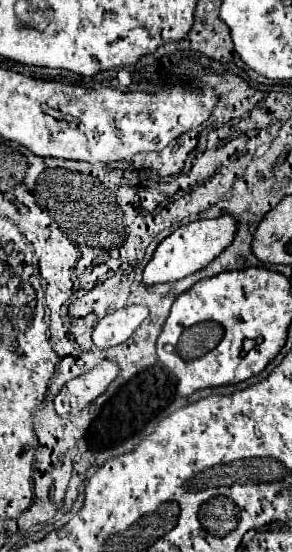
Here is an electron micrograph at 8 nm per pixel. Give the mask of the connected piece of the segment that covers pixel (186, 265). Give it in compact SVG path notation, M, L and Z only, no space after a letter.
M220 216L214 220L196 220L186 226L180 226L158 244L150 262L144 268L142 282L146 286L154 286L160 282L176 282L206 268L226 246L230 246L230 242L234 240L234 232L236 222L232 216Z

